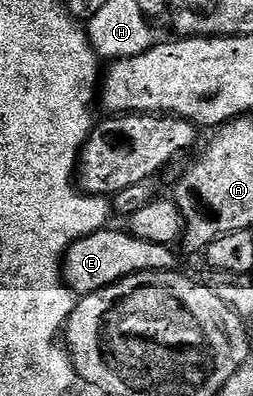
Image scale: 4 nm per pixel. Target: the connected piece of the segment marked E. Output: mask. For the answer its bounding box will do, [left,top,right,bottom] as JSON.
[62,229,175,296]

